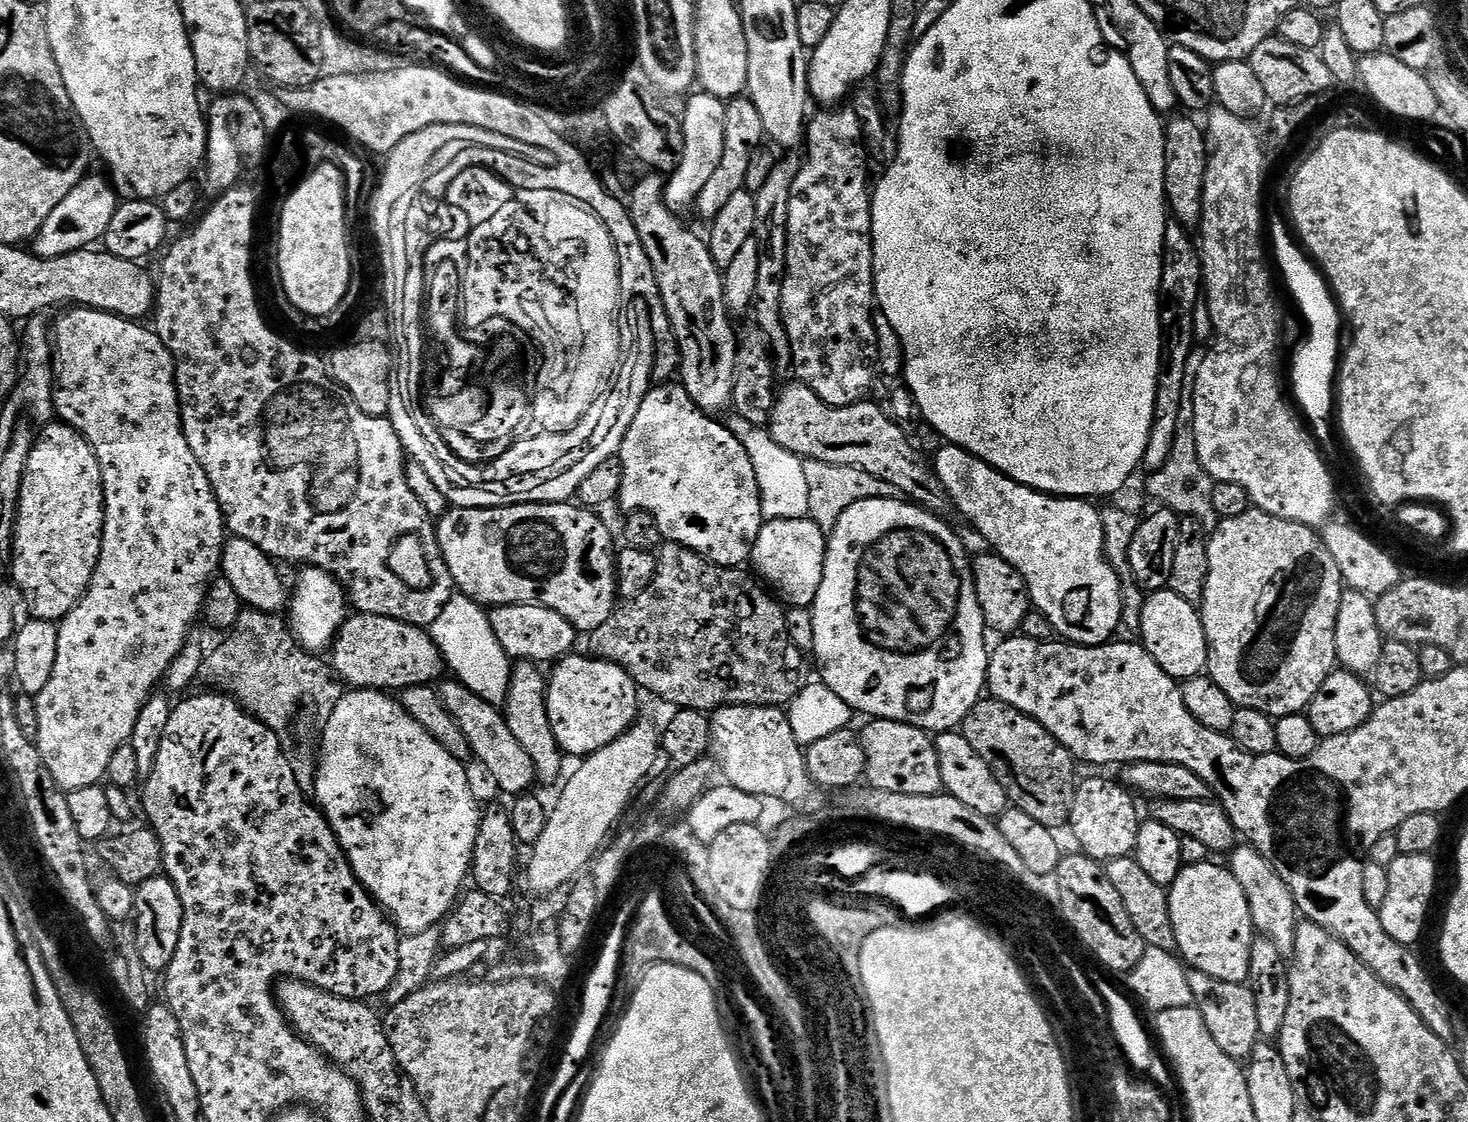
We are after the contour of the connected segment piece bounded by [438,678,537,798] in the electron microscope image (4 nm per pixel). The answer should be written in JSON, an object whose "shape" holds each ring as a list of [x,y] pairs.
{"shape":[[[455,678],[445,679],[439,685],[438,691],[445,710],[453,716],[454,722],[465,734],[475,762],[480,763],[492,775],[493,782],[508,798],[525,795],[531,789],[528,787],[537,783],[534,762],[530,762],[530,754],[526,754],[526,749],[518,743],[518,738],[514,738],[510,726],[506,726],[503,711],[497,705],[478,698],[474,690],[470,690]]]}

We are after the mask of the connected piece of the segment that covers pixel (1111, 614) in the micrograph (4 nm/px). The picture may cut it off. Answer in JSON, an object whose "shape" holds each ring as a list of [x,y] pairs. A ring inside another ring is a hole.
{"shape":[[[945,443],[936,452],[934,471],[947,492],[949,501],[970,523],[976,532],[989,544],[991,551],[1000,556],[1022,578],[1028,587],[1032,608],[1046,614],[1053,633],[1065,641],[1086,648],[1106,644],[1122,628],[1122,594],[1119,576],[1104,556],[1103,518],[1101,509],[1084,498],[1049,496],[1047,492],[1036,492],[1024,484],[1002,474],[982,458],[970,454],[957,444]]]}

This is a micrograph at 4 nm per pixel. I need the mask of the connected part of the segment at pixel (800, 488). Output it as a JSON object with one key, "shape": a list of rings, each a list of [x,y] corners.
{"shape":[[[735,410],[731,411],[729,416],[730,418],[725,421],[727,429],[734,434],[750,455],[765,521],[801,519],[809,508],[809,486],[803,459],[776,443],[769,429],[754,426]]]}

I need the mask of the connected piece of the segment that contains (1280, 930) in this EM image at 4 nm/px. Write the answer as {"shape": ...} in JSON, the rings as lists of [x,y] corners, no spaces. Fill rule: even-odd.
{"shape":[[[1237,846],[1232,849],[1230,859],[1234,878],[1238,878],[1238,886],[1242,886],[1242,894],[1246,894],[1246,902],[1250,906],[1253,929],[1261,937],[1274,942],[1285,958],[1291,957],[1296,941],[1298,909],[1290,886],[1282,882],[1278,870],[1274,870],[1272,863],[1254,847]]]}

